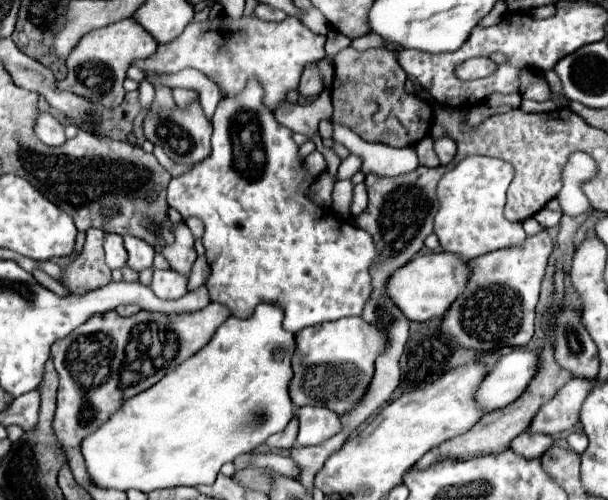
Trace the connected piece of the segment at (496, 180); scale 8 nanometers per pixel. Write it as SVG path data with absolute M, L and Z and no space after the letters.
M488 156L464 158L456 168L452 168L438 184L440 210L434 222L434 234L440 240L444 252L456 254L462 260L472 260L482 254L518 248L524 244L526 234L520 222L508 222L502 214L506 202L506 190L514 178L510 164Z

